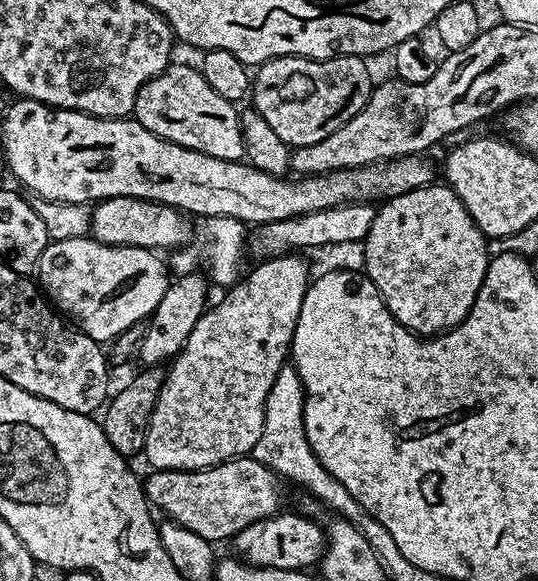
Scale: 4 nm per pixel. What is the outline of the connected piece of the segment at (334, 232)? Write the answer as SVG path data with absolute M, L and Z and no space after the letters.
M364 201L362 203L342 203L341 205L337 205L336 207L330 207L329 209L321 209L320 211L314 211L313 213L305 213L304 215L298 215L297 217L289 217L285 221L277 221L276 223L261 223L258 224L254 228L255 231L252 233L250 232L249 235L249 249L251 247L252 251L259 254L259 257L274 257L277 255L281 255L284 253L291 253L298 249L303 249L299 247L339 247L342 243L355 243L358 244L360 241L367 238L367 234L369 233L369 229L373 225L373 217L375 216L376 208L372 206L370 202Z

